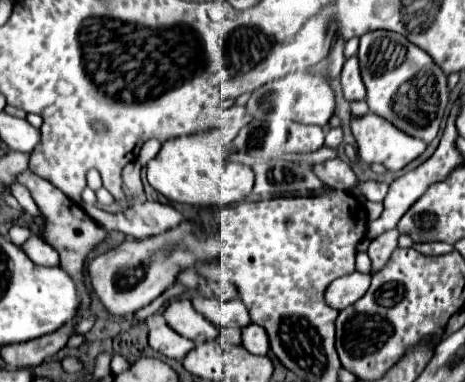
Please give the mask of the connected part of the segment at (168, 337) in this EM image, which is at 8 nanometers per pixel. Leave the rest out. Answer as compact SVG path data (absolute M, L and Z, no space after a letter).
M161 324L157 328L149 330L149 346L157 352L161 352L167 358L183 360L189 350L193 350L193 342L173 332L167 324Z

